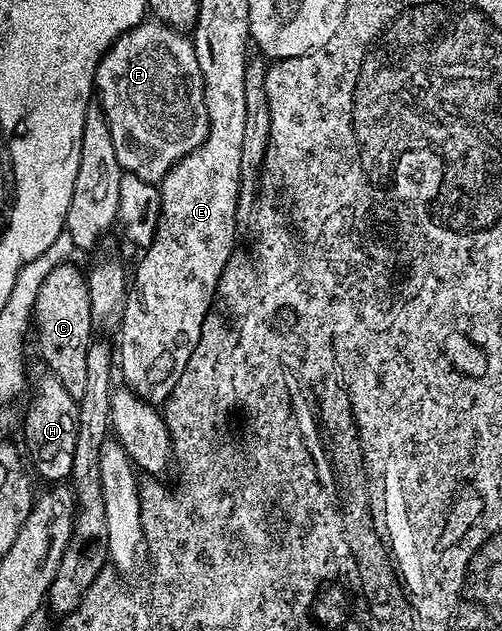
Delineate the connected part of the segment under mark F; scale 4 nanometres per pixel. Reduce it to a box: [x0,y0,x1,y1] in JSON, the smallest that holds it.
[94,18,209,185]

